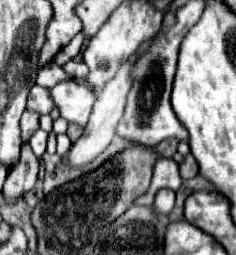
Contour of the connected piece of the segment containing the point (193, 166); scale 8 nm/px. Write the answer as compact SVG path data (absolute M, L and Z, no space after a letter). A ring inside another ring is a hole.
M190 153L186 155L184 163L180 165L180 175L182 175L184 181L186 181L186 179L192 179L192 177L198 175L198 163L196 163L196 159L194 159Z

